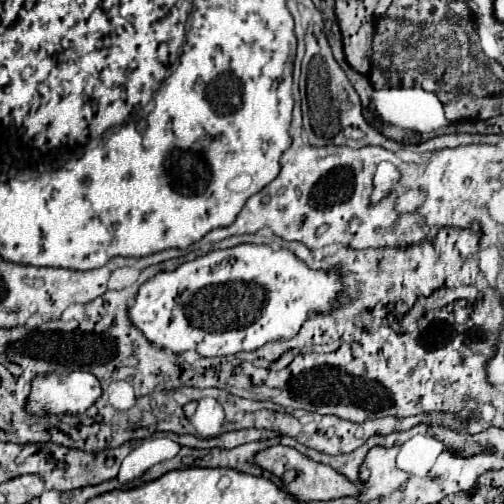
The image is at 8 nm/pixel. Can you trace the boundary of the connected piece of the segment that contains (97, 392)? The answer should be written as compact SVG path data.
M72 372L72 374L68 374L68 378L64 382L56 380L56 374L36 376L26 408L34 414L46 414L46 412L48 414L82 414L100 396L102 396L102 386L100 386L98 378L90 372Z

